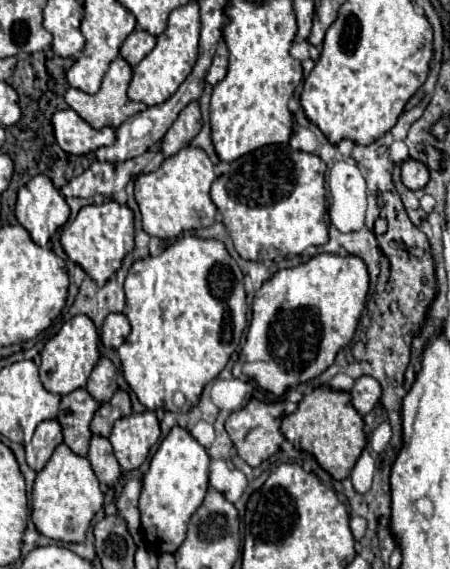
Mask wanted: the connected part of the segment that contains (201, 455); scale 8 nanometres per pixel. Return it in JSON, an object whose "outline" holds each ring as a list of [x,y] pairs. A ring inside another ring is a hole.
{"outline":[[[174,427],[154,453],[150,467],[142,479],[140,515],[142,533],[148,549],[156,553],[174,553],[186,539],[186,529],[192,513],[204,501],[208,489],[210,457],[206,449],[190,435],[188,429]]]}

